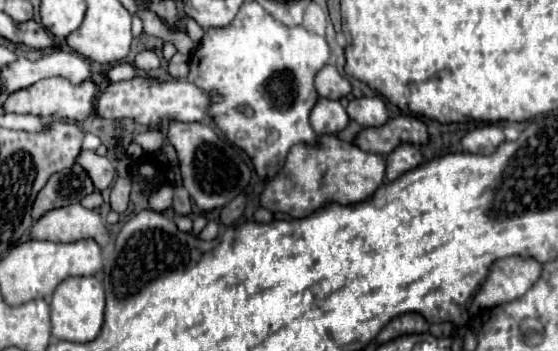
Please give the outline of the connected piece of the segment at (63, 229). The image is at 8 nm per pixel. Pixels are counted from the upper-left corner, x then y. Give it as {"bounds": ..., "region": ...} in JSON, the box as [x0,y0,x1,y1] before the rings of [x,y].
{"bounds":[33,204,111,248],"region":[[[81,204],[65,206],[47,212],[33,224],[33,238],[49,242],[75,242],[93,238],[101,248],[111,240],[111,234],[97,210],[87,210]]]}

